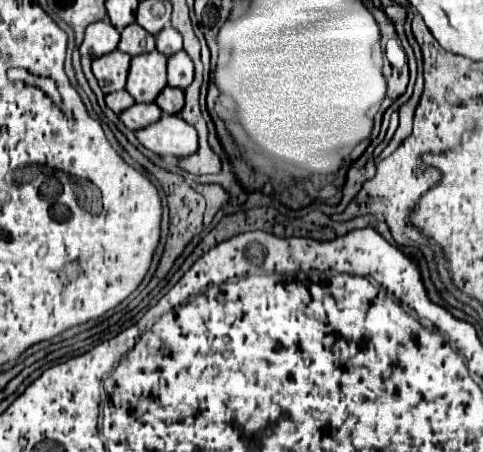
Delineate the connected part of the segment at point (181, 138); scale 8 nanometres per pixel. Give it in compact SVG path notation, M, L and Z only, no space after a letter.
M164 114L158 122L136 132L140 144L158 156L186 158L198 152L198 134L194 126L186 124L180 116Z

